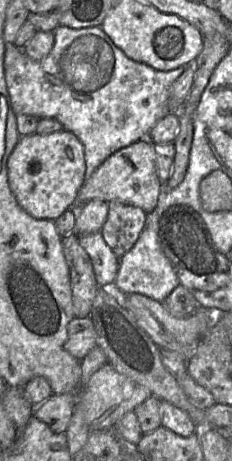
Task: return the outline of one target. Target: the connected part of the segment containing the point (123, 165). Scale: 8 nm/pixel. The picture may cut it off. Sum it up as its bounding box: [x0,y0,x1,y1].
[76,139,162,214]

